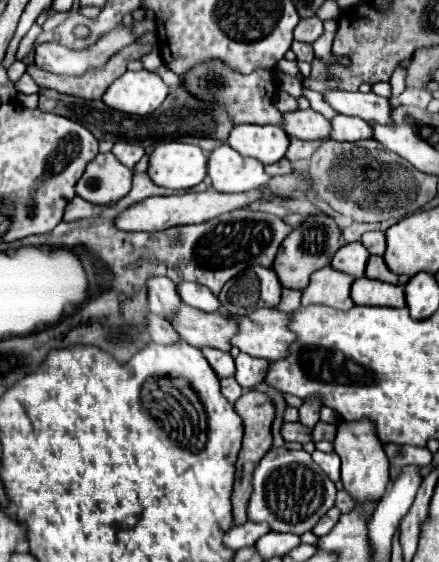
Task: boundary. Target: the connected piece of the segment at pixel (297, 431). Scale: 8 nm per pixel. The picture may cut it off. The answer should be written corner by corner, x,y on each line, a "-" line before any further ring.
284,422
280,432
286,442
300,442
300,444
310,442
310,428
306,428
298,422

